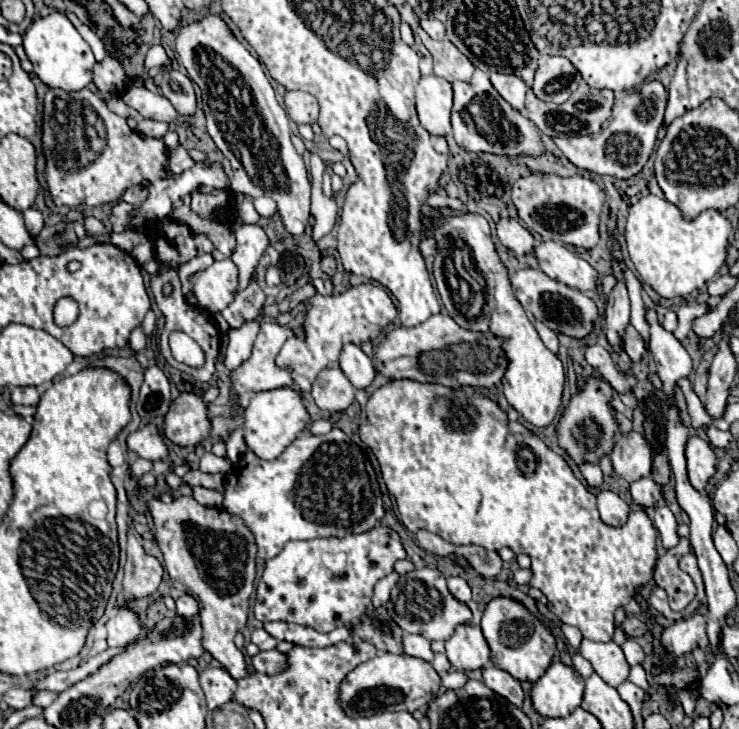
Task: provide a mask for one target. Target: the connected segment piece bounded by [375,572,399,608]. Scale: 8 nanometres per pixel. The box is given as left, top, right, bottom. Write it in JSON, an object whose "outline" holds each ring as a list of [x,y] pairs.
{"outline":[[[387,574],[385,578],[381,578],[377,584],[375,584],[375,608],[385,604],[389,600],[389,592],[391,588],[395,586],[395,582],[399,580],[399,574]]]}

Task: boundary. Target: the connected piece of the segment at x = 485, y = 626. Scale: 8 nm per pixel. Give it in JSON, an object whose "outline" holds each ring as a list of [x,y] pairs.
{"outline":[[[493,598],[481,618],[481,630],[491,648],[493,664],[517,680],[535,682],[551,664],[555,654],[555,638],[527,608],[515,600]]]}

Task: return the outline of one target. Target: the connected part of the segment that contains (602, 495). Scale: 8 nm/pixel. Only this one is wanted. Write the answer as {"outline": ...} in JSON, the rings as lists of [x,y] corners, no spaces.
{"outline":[[[607,488],[599,490],[599,494],[597,494],[597,506],[599,506],[601,520],[605,524],[609,524],[609,526],[619,526],[619,524],[623,524],[627,520],[629,506],[617,494],[613,494]]]}

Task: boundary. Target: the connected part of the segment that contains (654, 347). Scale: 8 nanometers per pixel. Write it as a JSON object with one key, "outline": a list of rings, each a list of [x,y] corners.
{"outline":[[[645,308],[645,318],[647,318],[647,324],[651,328],[649,350],[653,354],[655,370],[663,380],[663,390],[671,398],[675,382],[681,376],[691,374],[691,370],[693,370],[691,368],[691,358],[689,358],[687,350],[681,346],[681,342],[661,326],[661,322],[657,318],[657,312],[653,308]]]}

